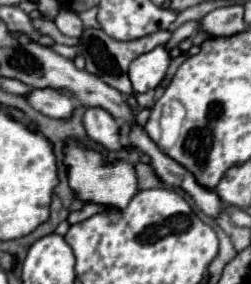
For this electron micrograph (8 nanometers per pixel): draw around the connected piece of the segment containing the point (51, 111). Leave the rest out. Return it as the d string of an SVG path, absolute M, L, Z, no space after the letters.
M32 88L28 94L24 94L24 100L38 112L50 116L50 118L68 118L72 110L78 106L78 102L64 92L58 92L54 88Z

